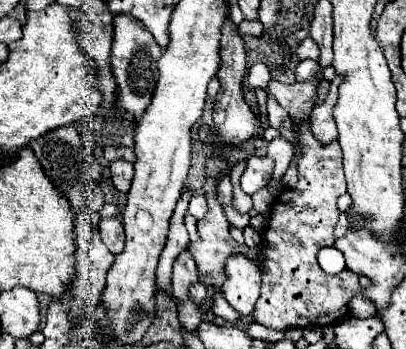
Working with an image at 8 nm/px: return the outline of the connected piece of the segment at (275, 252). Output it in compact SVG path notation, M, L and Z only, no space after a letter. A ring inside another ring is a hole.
M305 122L305 126L297 130L297 138L301 138L303 150L303 158L297 162L297 188L287 188L277 196L267 228L261 234L259 248L261 266L265 266L265 270L261 296L251 316L259 324L273 330L289 330L291 326L331 326L335 322L341 322L341 318L349 314L347 306L351 298L361 292L359 276L355 272L343 270L331 276L323 272L317 262L317 252L325 246L333 246L335 242L333 230L339 220L337 198L347 192L341 166L341 144L333 140L329 142L329 146L321 146L321 142L313 138L309 122ZM309 186L315 186L317 190L303 190Z

